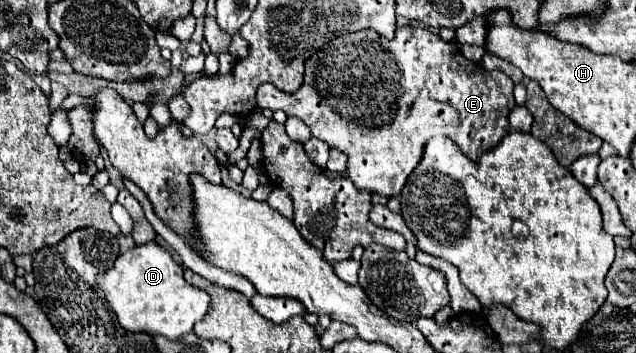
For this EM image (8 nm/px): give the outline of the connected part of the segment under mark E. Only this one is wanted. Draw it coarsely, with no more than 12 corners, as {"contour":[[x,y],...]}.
{"contour":[[411,25],[325,43],[299,117],[357,189],[397,197],[427,139],[471,161],[509,133],[513,81]]}

